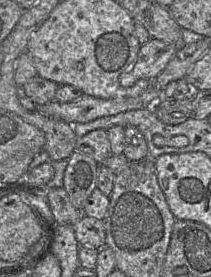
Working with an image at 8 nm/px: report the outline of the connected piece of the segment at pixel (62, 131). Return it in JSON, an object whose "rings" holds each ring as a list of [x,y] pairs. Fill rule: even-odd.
{"rings":[[[49,118],[45,137],[46,142],[43,150],[48,153],[52,162],[69,159],[75,151],[77,136],[70,123],[61,119]]]}

